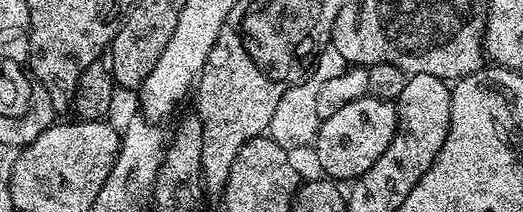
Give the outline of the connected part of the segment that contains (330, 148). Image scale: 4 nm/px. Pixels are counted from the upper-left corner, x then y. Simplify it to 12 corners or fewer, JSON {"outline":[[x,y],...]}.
{"outline":[[362,96],[323,118],[316,161],[362,177],[396,134],[393,102]]}

